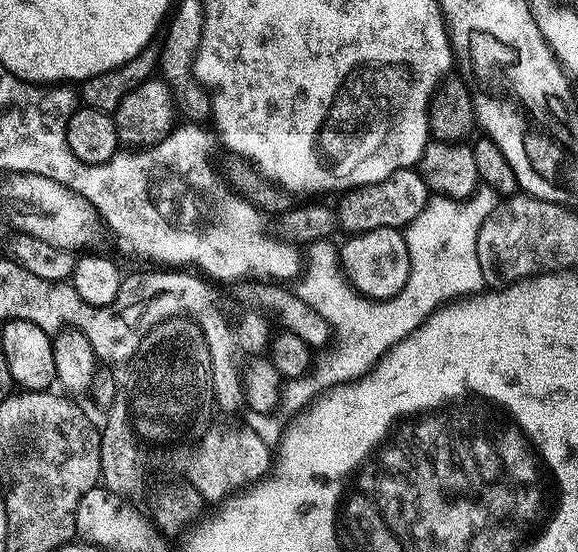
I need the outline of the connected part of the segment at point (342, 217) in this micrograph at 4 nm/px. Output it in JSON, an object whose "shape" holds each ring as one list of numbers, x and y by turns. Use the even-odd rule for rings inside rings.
{"shape":[[400,167,395,173,391,173,391,177,387,177,383,181,368,183,362,187,346,190,338,198,341,200,335,203,337,221,342,232,344,230,349,231,345,233,360,233,362,231,370,231,371,229,379,229,380,227,404,229,409,226,411,221,415,221,415,217,419,217,419,213,423,213,423,209,430,198,430,189,423,181,420,170,411,167]]}

